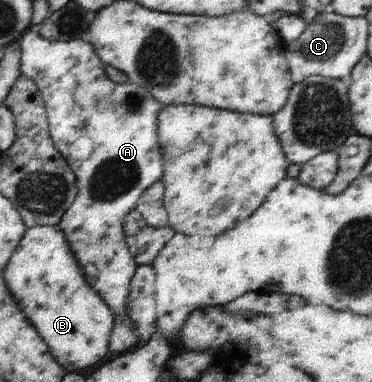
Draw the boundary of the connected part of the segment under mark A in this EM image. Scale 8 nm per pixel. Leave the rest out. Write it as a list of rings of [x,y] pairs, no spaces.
[[[25,30],[19,41],[21,50],[19,71],[35,82],[43,98],[49,133],[55,149],[67,160],[75,173],[78,189],[75,201],[63,214],[58,223],[67,239],[71,253],[75,254],[77,265],[85,281],[93,291],[113,310],[114,325],[110,335],[109,351],[124,354],[139,341],[135,325],[127,317],[127,297],[131,277],[138,265],[129,253],[123,221],[127,213],[135,209],[141,193],[163,177],[163,156],[157,137],[157,115],[166,105],[155,101],[146,89],[131,82],[116,84],[105,75],[104,63],[92,44],[84,39],[68,42],[49,41],[36,31]]]

